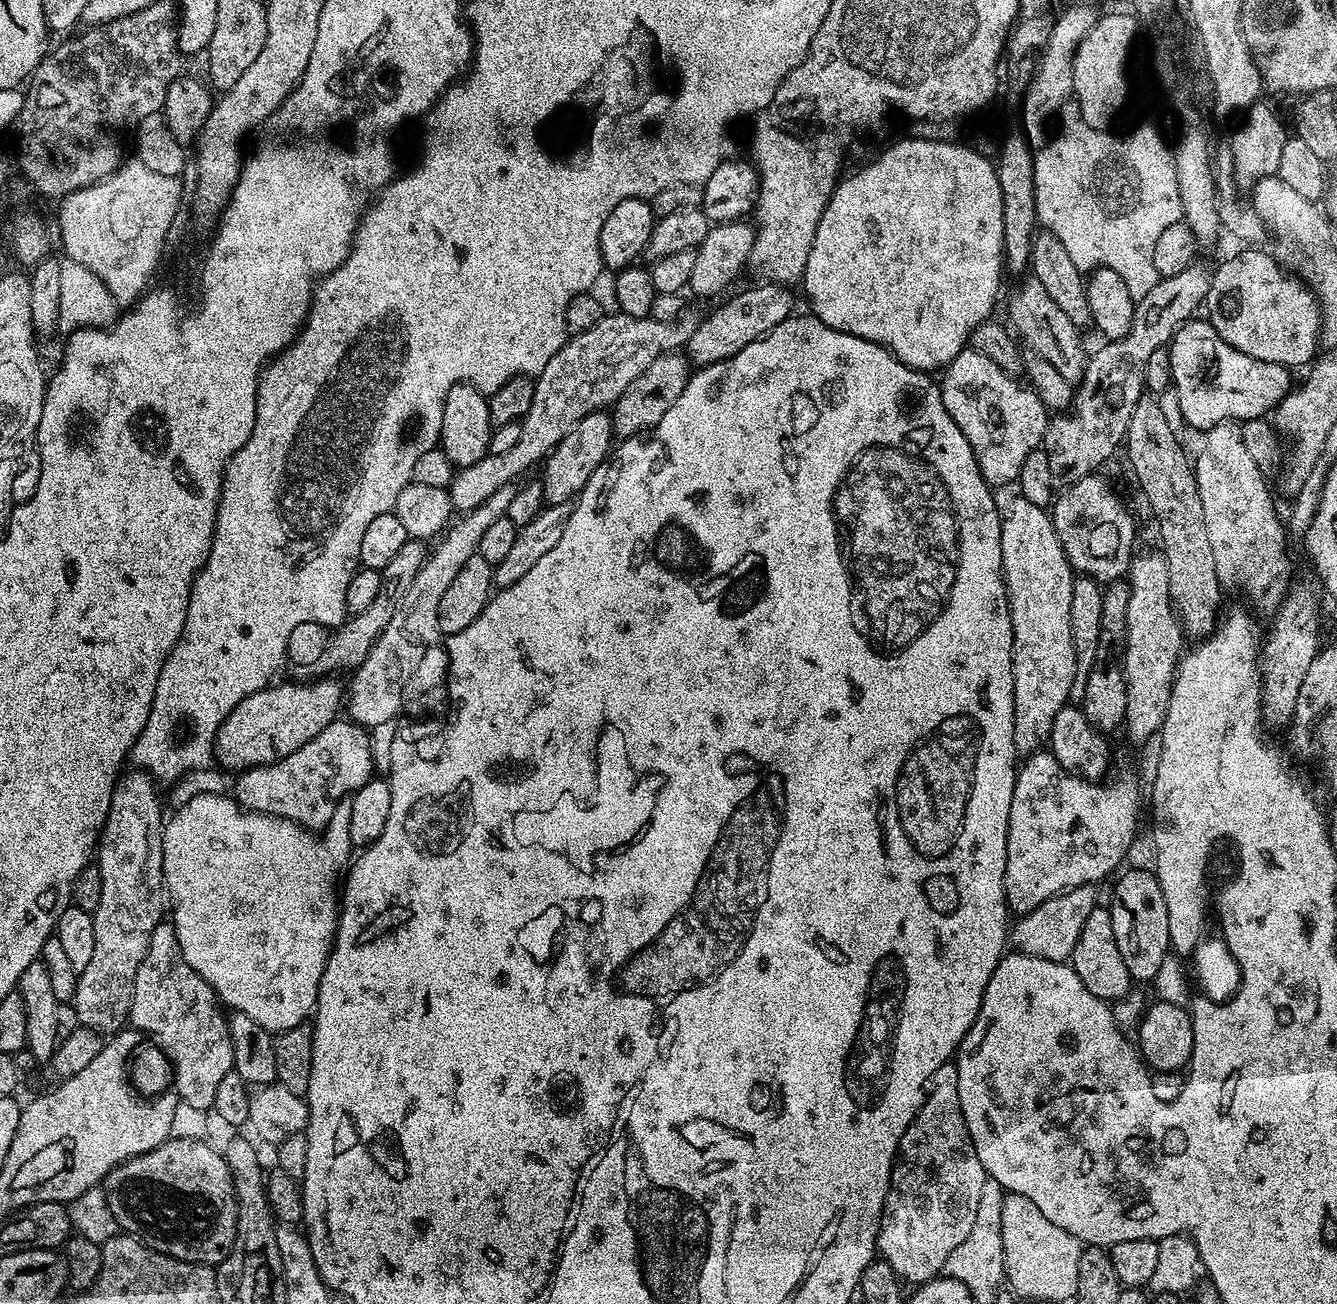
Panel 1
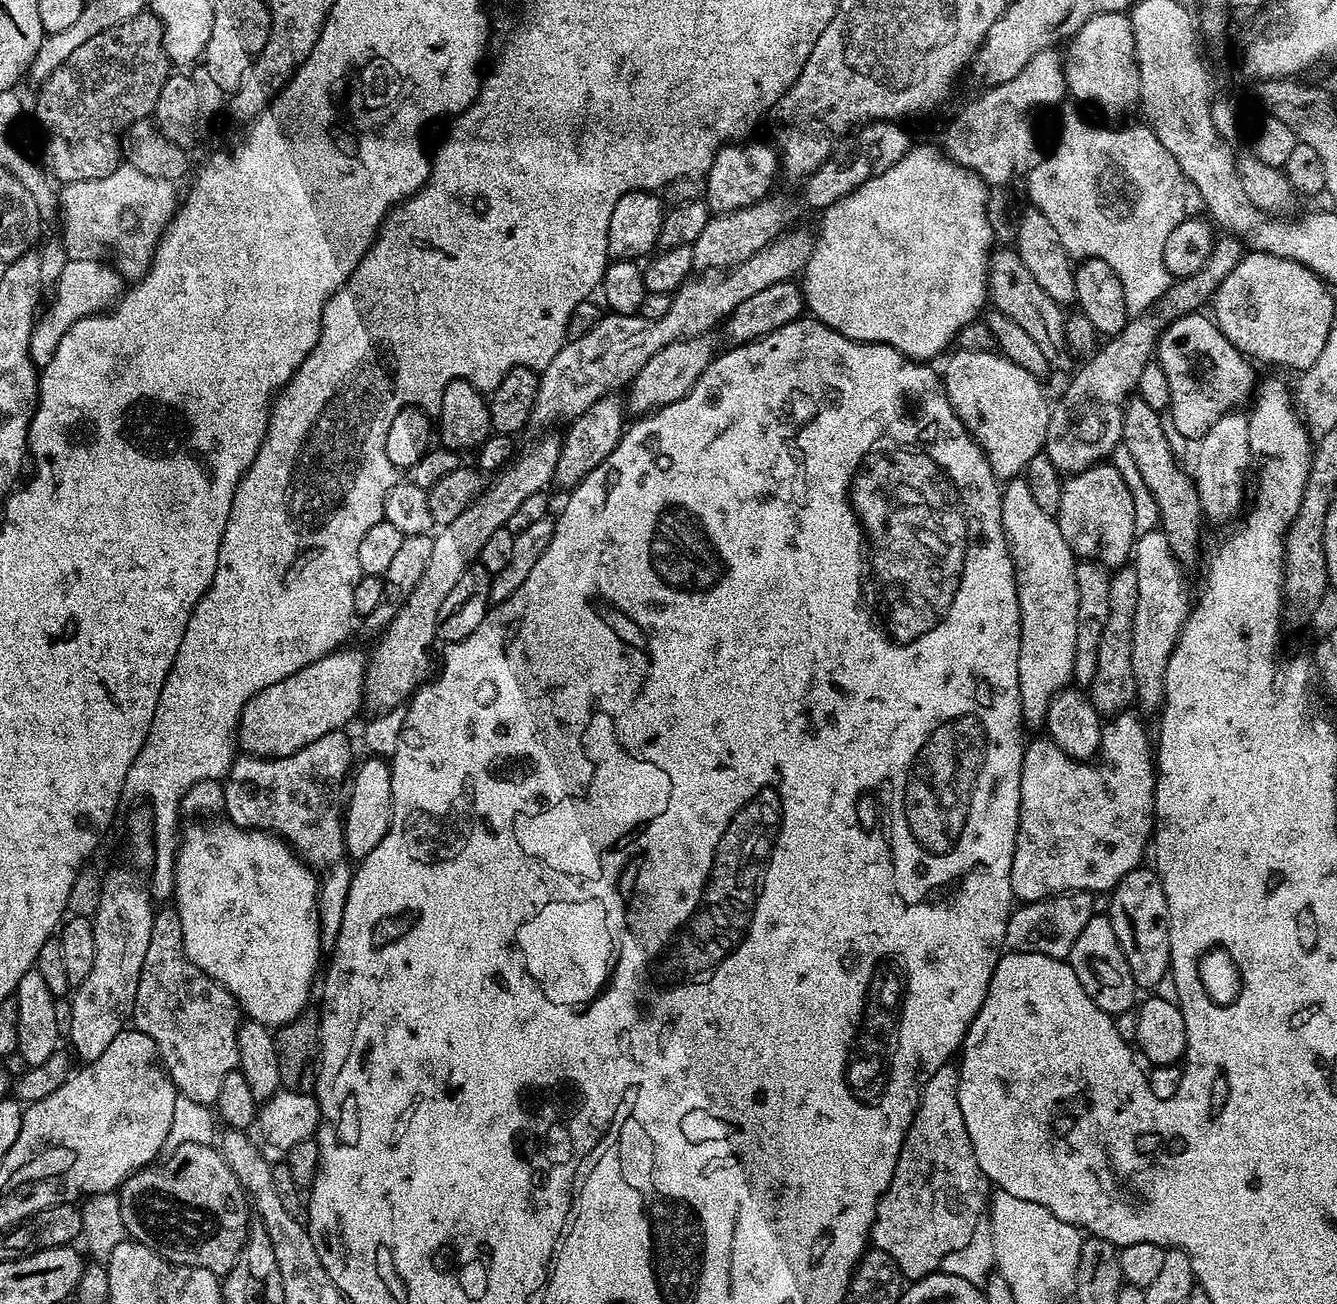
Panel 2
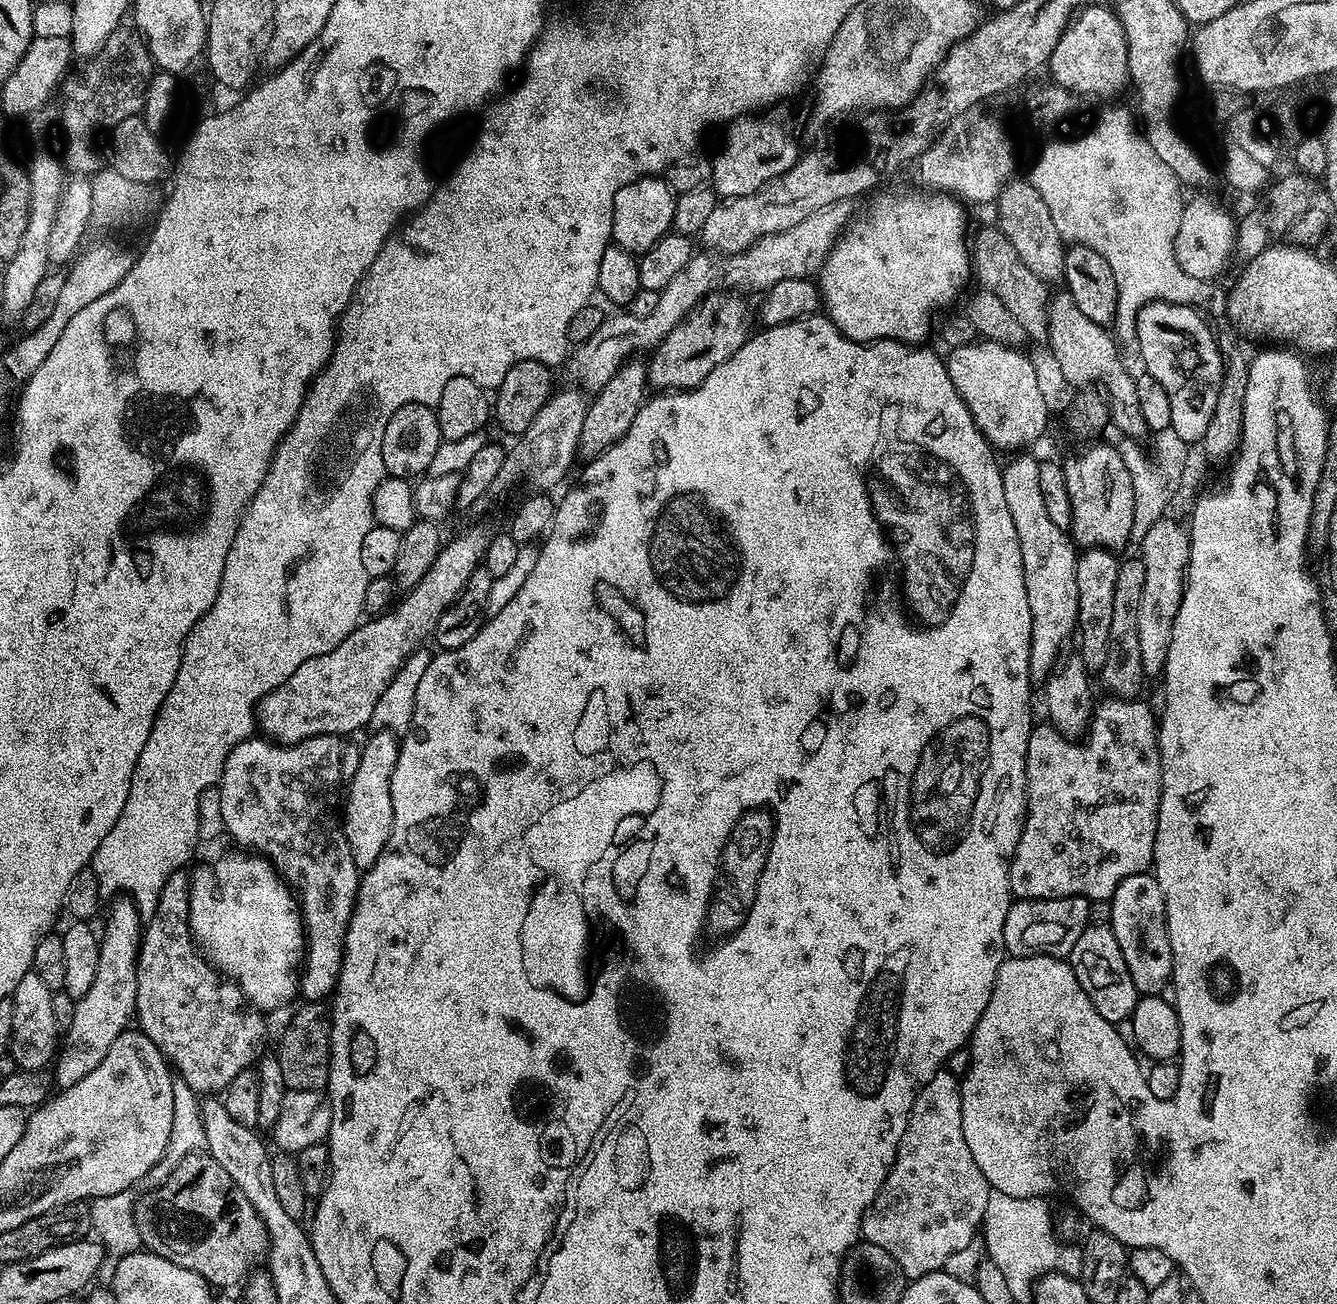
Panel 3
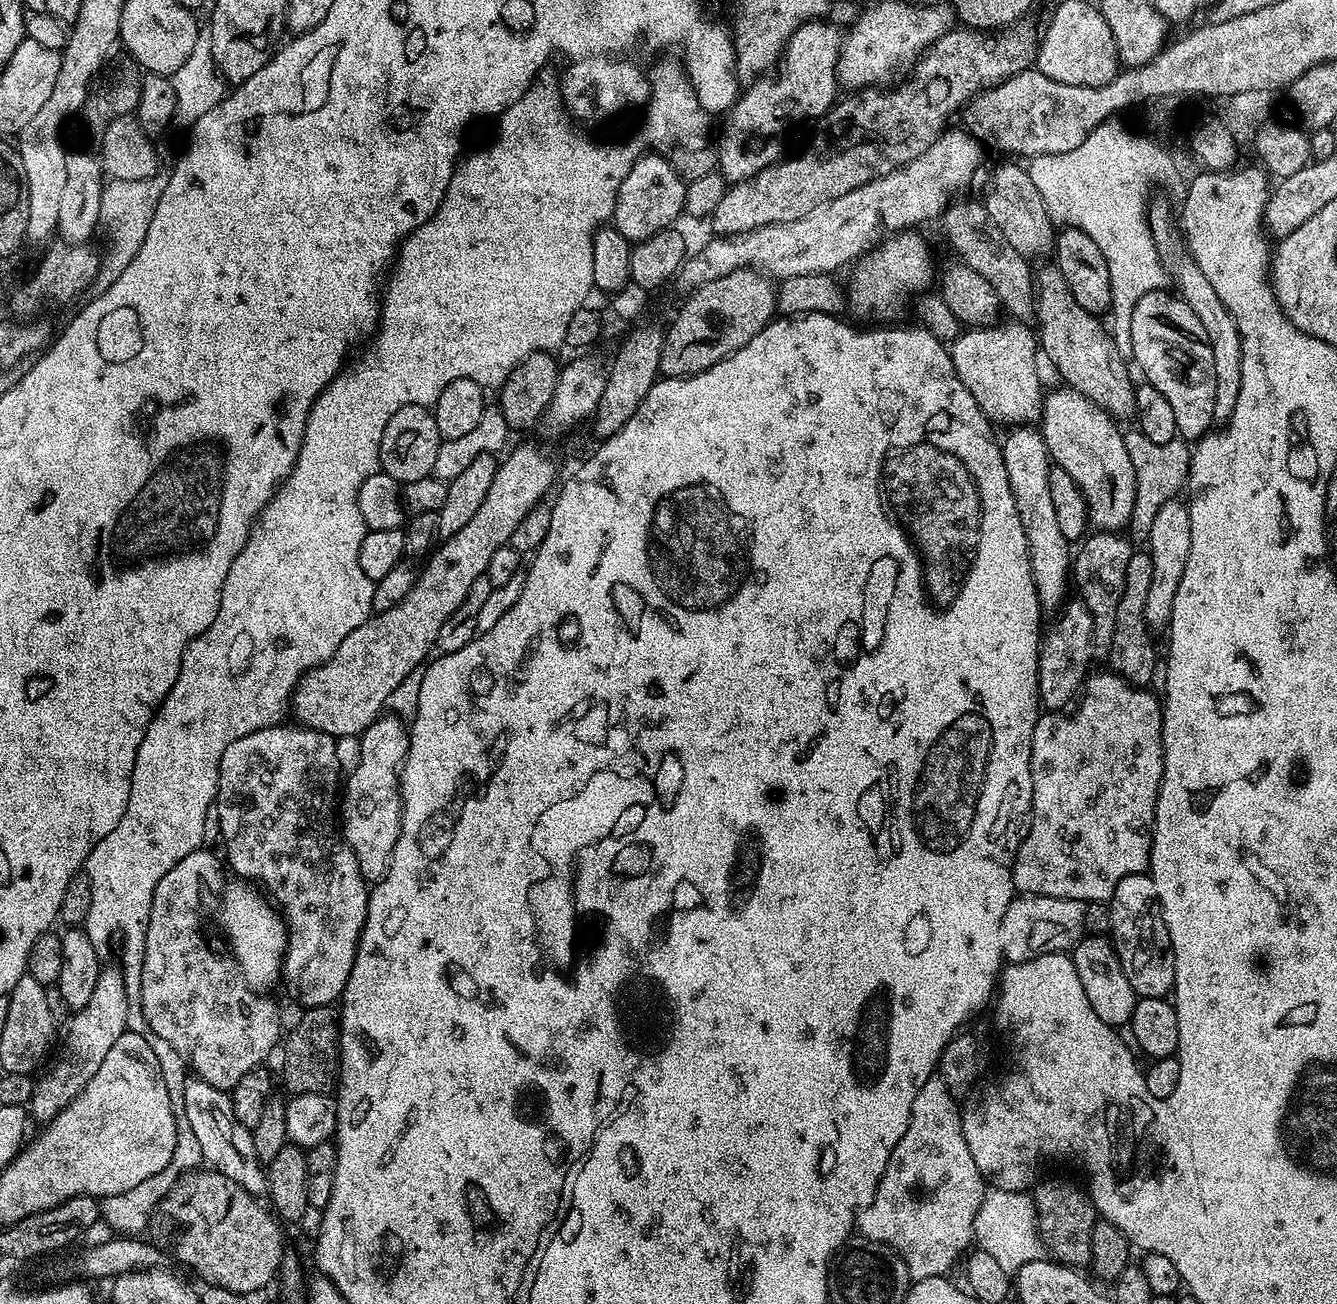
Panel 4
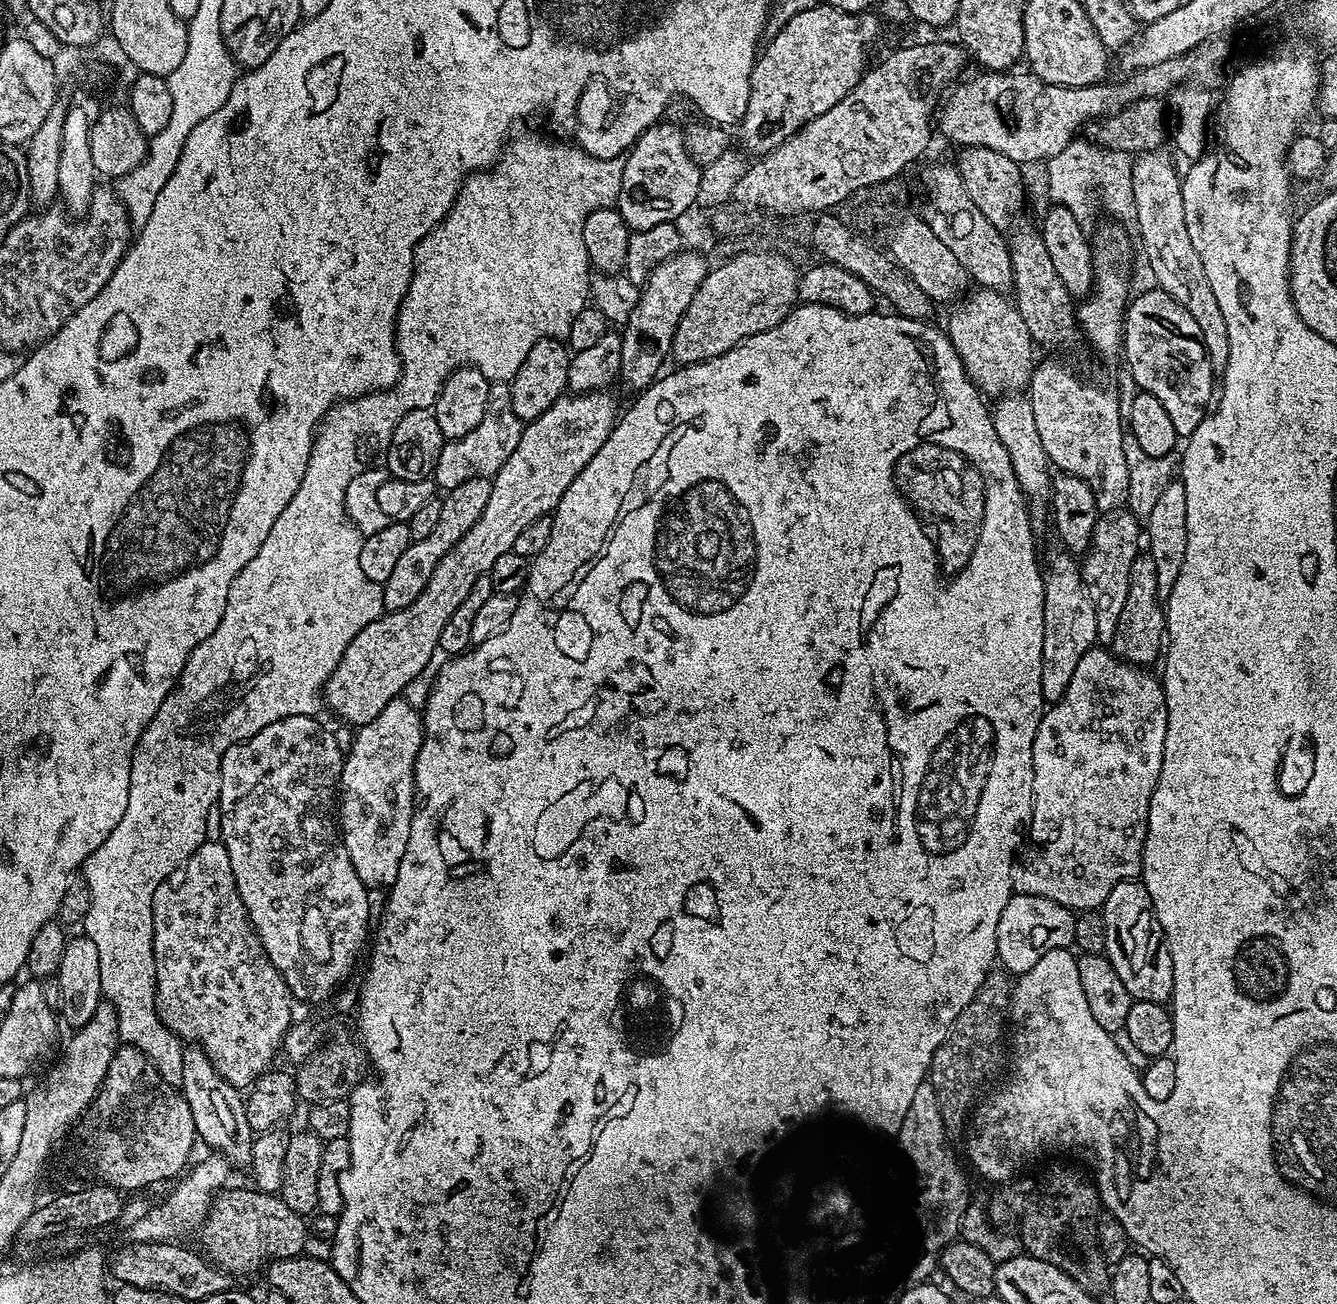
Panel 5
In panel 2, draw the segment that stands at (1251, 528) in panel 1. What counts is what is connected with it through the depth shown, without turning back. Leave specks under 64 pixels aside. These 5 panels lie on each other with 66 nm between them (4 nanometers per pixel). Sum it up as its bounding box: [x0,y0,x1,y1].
[1194,410,1250,521]

